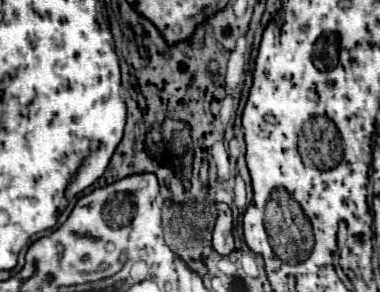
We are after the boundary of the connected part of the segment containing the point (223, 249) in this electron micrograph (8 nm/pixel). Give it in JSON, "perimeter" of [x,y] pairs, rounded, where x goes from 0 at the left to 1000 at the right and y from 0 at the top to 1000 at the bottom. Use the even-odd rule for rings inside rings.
{"perimeter":[[[568,695],[574,743],[558,798],[558,846],[579,873],[605,873],[616,860],[616,812],[611,812],[611,729],[605,709],[589,695]]]}

